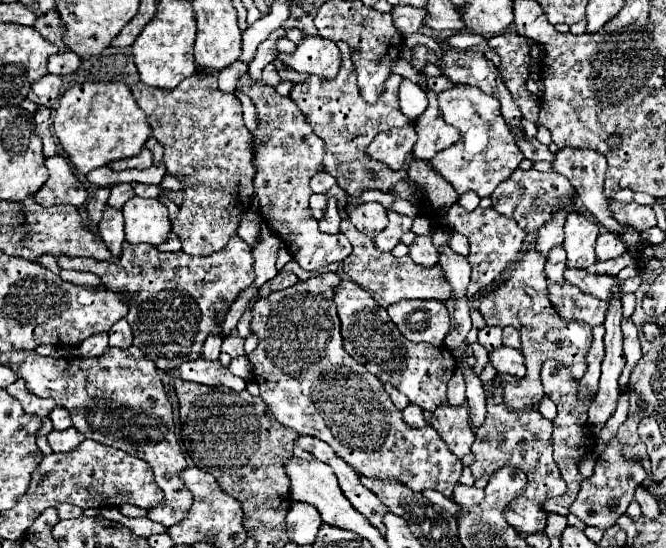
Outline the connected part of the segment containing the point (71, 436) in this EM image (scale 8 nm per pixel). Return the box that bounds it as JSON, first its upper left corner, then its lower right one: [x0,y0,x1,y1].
[48,427,86,453]

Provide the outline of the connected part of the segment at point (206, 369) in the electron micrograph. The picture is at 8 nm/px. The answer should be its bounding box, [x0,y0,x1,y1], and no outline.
[168,357,246,391]

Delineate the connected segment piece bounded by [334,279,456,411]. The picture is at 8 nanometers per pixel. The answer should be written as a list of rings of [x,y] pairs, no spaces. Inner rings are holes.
[[[342,279],[338,287],[334,287],[334,303],[338,309],[338,317],[342,323],[342,337],[344,337],[344,349],[358,361],[362,363],[370,373],[374,373],[382,383],[392,383],[400,393],[404,393],[410,403],[422,407],[424,411],[434,411],[440,405],[446,403],[446,385],[450,381],[450,377],[454,375],[454,367],[456,361],[452,357],[450,351],[446,351],[444,347],[434,347],[434,345],[426,345],[426,343],[410,343],[406,341],[406,337],[402,337],[396,329],[396,325],[390,321],[388,313],[384,307],[380,307],[376,303],[376,299],[364,291],[362,287],[358,287],[354,281],[350,279]]]

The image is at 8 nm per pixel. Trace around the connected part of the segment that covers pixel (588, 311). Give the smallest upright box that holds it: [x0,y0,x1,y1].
[548,281,608,327]

